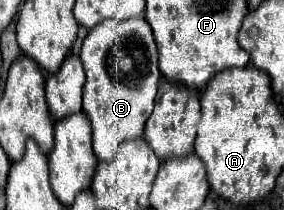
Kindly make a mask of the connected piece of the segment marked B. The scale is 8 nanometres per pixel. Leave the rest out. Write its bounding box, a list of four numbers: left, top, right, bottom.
[81,17,161,161]

